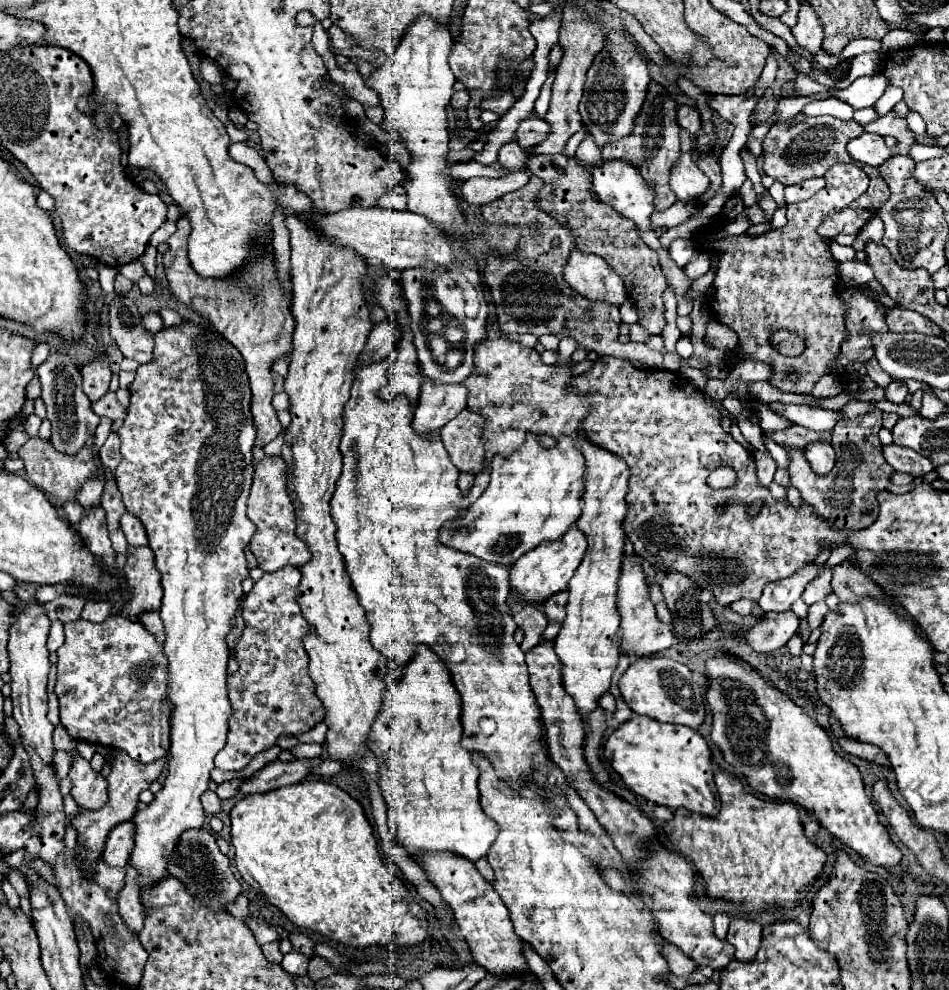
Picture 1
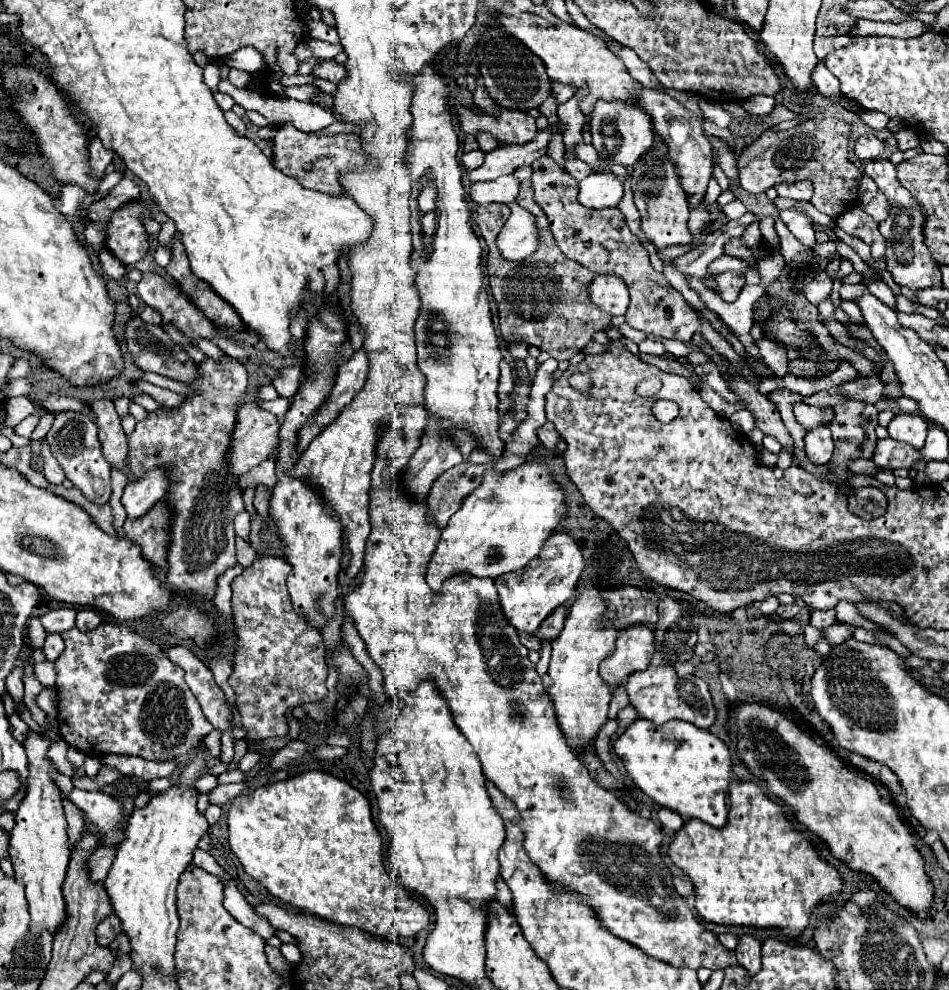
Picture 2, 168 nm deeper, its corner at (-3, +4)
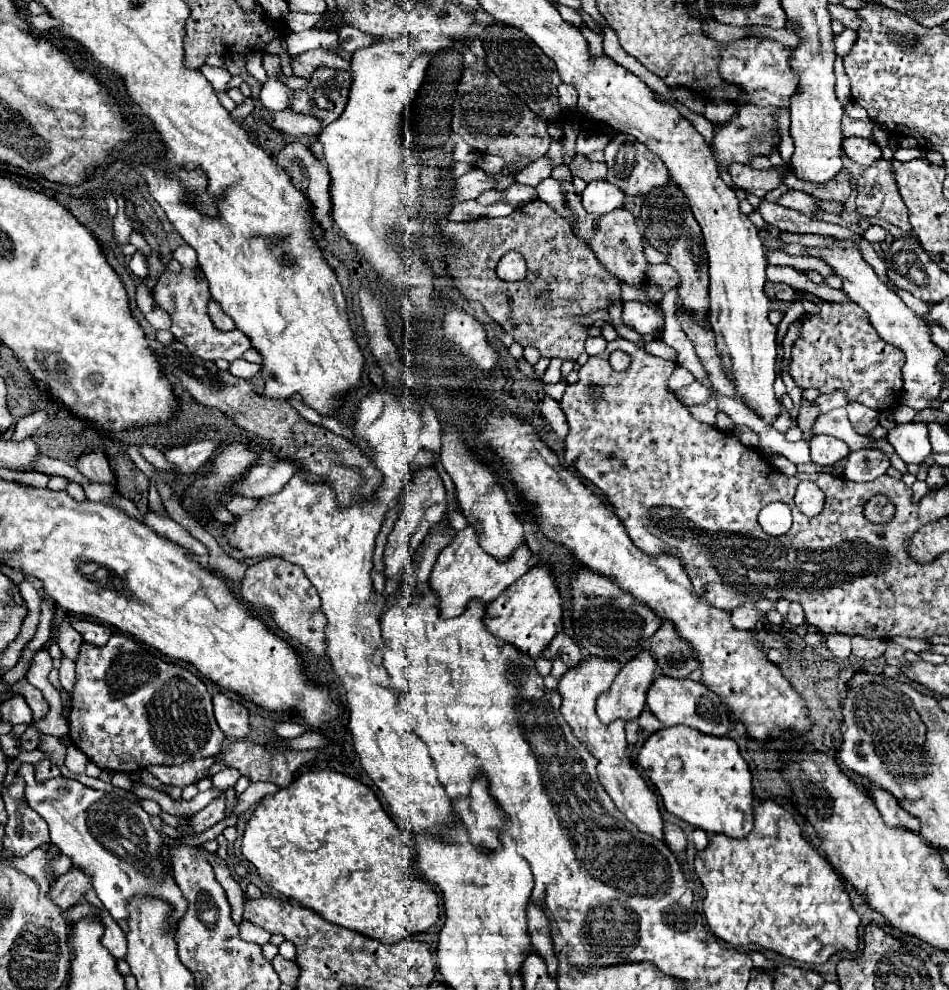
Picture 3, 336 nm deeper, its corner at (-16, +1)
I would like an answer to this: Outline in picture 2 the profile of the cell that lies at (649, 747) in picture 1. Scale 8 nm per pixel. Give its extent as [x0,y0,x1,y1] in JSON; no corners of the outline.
[613,718,731,828]

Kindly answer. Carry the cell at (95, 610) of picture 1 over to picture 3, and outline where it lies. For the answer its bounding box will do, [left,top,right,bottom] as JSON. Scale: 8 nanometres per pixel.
[72,621,112,647]

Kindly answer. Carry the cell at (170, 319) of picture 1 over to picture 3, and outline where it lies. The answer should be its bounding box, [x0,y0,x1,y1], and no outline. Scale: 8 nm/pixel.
[230,359,260,381]

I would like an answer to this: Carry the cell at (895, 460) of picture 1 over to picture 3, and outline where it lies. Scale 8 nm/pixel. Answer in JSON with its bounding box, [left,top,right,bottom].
[844,449,890,481]

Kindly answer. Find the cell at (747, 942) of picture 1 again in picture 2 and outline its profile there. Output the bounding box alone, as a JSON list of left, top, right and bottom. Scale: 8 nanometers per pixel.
[735,934,761,974]

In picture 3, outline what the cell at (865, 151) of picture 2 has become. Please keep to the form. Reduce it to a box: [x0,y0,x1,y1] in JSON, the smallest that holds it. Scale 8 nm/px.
[842,137,882,165]

